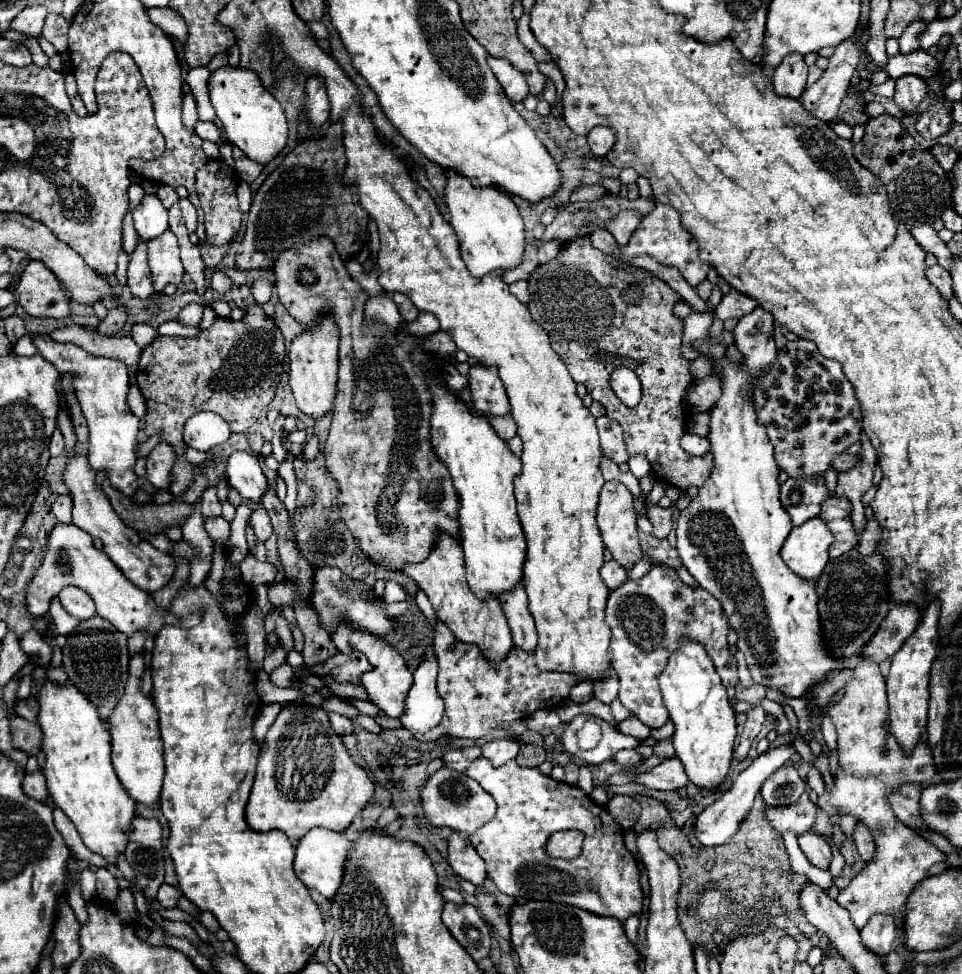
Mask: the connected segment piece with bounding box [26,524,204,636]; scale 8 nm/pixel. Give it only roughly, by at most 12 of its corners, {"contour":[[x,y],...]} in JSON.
{"contour":[[56,524],[26,590],[44,616],[68,584],[126,636],[196,626],[132,586],[94,538]]}

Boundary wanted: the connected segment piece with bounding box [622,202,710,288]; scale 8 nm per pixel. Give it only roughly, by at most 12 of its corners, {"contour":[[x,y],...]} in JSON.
{"contour":[[656,202],[624,258],[648,254],[676,266],[692,288],[708,262],[672,206]]}

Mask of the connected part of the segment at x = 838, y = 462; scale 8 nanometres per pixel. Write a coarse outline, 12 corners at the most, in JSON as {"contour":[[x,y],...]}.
{"contour":[[842,453],[833,459],[837,472],[858,464],[858,456]]}

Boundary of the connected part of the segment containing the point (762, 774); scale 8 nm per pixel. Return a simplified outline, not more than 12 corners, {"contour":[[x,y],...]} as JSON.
{"contour":[[768,750],[694,824],[702,846],[736,834],[756,794],[796,752]]}

